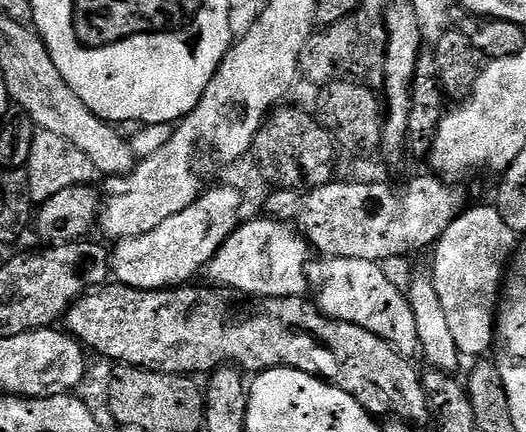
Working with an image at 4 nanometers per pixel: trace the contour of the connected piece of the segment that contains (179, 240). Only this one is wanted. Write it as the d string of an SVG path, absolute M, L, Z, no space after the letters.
M213 188L210 192L209 189L202 191L195 203L187 206L187 210L179 210L179 214L167 218L163 226L155 226L155 230L135 238L116 241L111 252L112 275L116 283L142 288L144 292L188 285L192 276L200 272L202 275L203 269L213 261L213 255L242 223L239 189Z

